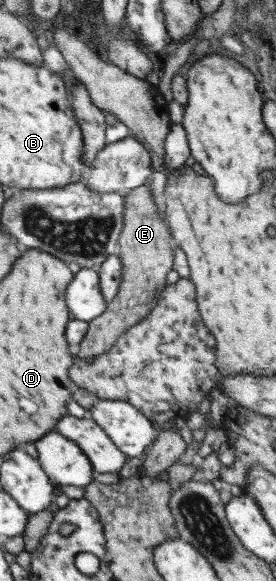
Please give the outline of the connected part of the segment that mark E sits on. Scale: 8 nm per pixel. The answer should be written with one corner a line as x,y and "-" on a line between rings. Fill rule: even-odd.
144,182
143,185
139,187
134,187
133,189
126,190
122,193
123,196
123,228
121,233
117,235
117,256
119,256
119,262
121,265
121,283
119,283
119,289
115,293
113,299
107,302
107,307
105,311
91,319
87,322
87,331
83,339
78,343
77,347
74,348
74,353
79,357
79,359
87,359
91,361
95,355
101,355
101,353
107,351
119,335
125,333
129,327
133,327
135,323
139,323
141,319
149,315
151,307
155,307
157,303
158,295
161,293
161,289
165,287
165,275
169,273
172,269
173,261
173,242
171,240
171,235
168,227
164,221
161,221
159,213
157,211
157,205
151,197
151,192
148,188
148,183

